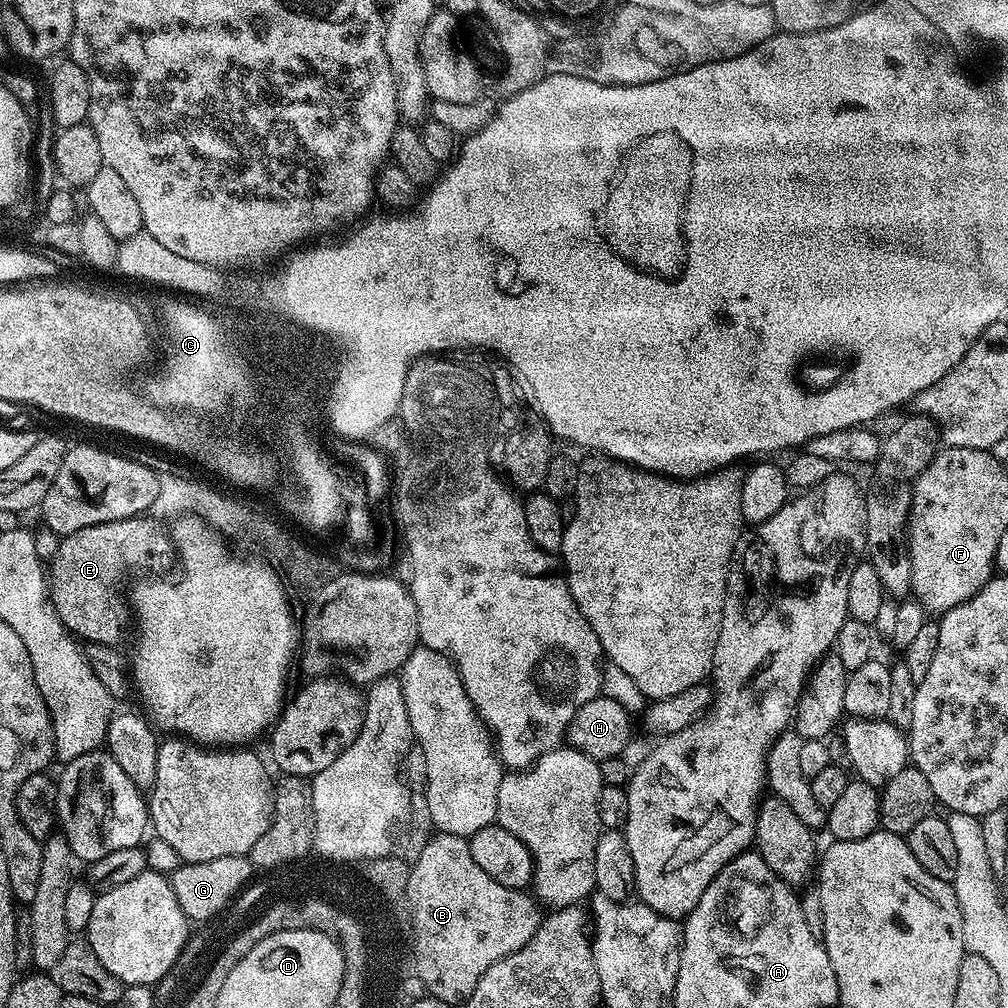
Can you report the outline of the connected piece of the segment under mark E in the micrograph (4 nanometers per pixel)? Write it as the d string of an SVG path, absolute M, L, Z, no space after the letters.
M141 514L128 520L86 526L63 537L59 543L46 576L52 609L73 637L84 642L115 645L120 636L120 620L112 609L112 591L124 568L135 564L144 568L171 556L173 559L174 547L167 529L151 515Z

